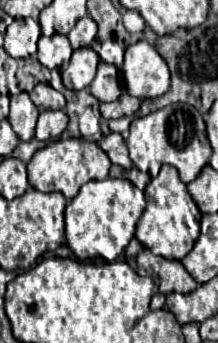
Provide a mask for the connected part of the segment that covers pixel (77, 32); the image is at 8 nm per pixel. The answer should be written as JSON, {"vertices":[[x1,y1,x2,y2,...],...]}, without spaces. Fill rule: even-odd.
{"vertices":[[86,16,76,22,76,26,68,34,68,40,70,40,72,48,78,50,84,46,90,46,92,40,96,38,96,32,98,32,98,26,94,24,94,20,90,20,90,16]]}

